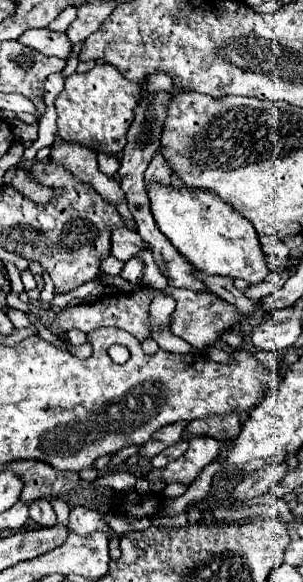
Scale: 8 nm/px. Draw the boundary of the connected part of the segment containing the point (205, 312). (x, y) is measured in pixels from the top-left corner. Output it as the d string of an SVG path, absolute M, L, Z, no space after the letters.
M166 287L164 293L172 295L176 299L176 309L170 319L170 333L174 333L176 337L188 341L190 345L194 345L202 351L208 345L212 345L224 333L224 329L230 329L232 325L238 323L238 311L214 293L196 293L196 291L174 289L174 287Z

